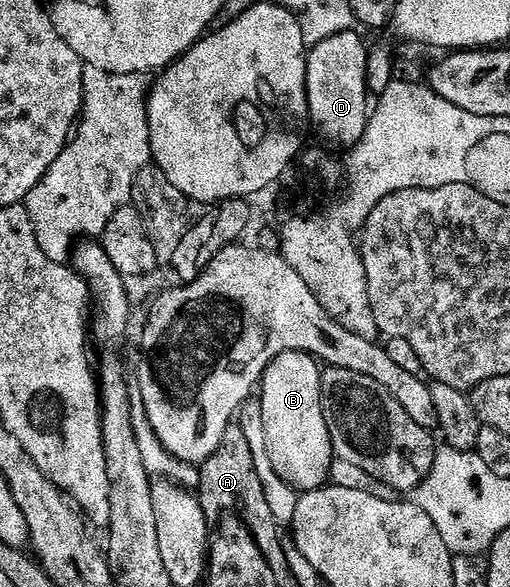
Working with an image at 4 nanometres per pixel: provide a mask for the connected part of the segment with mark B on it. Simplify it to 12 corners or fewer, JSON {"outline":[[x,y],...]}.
{"outline":[[291,350],[258,387],[268,459],[297,492],[332,477],[321,363]]}

